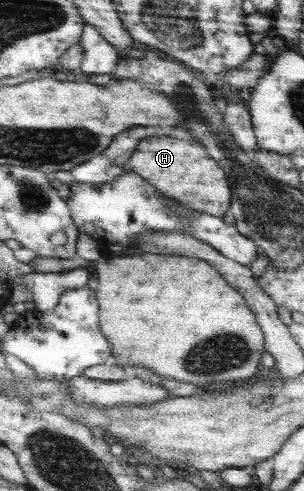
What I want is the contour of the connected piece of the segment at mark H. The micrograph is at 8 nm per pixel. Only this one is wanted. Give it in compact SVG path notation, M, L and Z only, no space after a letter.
M145 138L135 148L135 154L129 162L129 169L137 176L143 176L155 190L173 199L196 213L221 217L227 212L230 203L229 183L215 160L207 158L207 152L195 144L195 140L177 140L177 138Z

